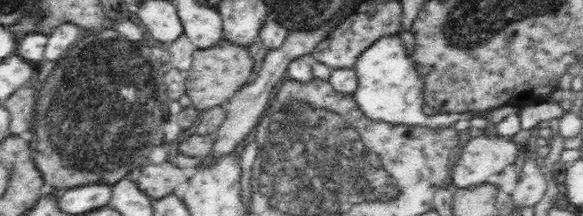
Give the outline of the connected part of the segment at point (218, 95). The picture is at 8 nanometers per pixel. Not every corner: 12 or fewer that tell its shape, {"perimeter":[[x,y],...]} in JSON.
{"perimeter":[[223,38],[194,52],[192,106],[222,105],[246,85],[254,60]]}

